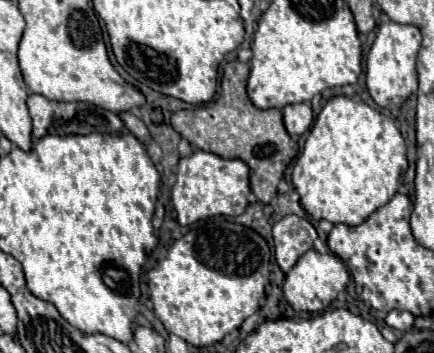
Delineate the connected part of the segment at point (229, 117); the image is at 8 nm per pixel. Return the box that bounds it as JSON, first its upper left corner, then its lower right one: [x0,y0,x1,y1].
[172,61,298,203]

